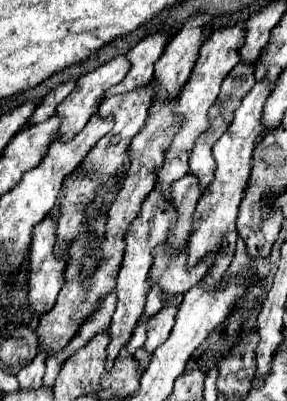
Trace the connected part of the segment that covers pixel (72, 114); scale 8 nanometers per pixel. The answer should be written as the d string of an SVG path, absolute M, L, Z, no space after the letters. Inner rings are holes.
M116 56L100 68L84 74L76 84L76 90L68 94L68 98L56 108L56 114L64 118L58 136L72 138L72 134L78 134L86 126L86 122L98 112L104 94L114 84L118 84L128 70L128 58Z

